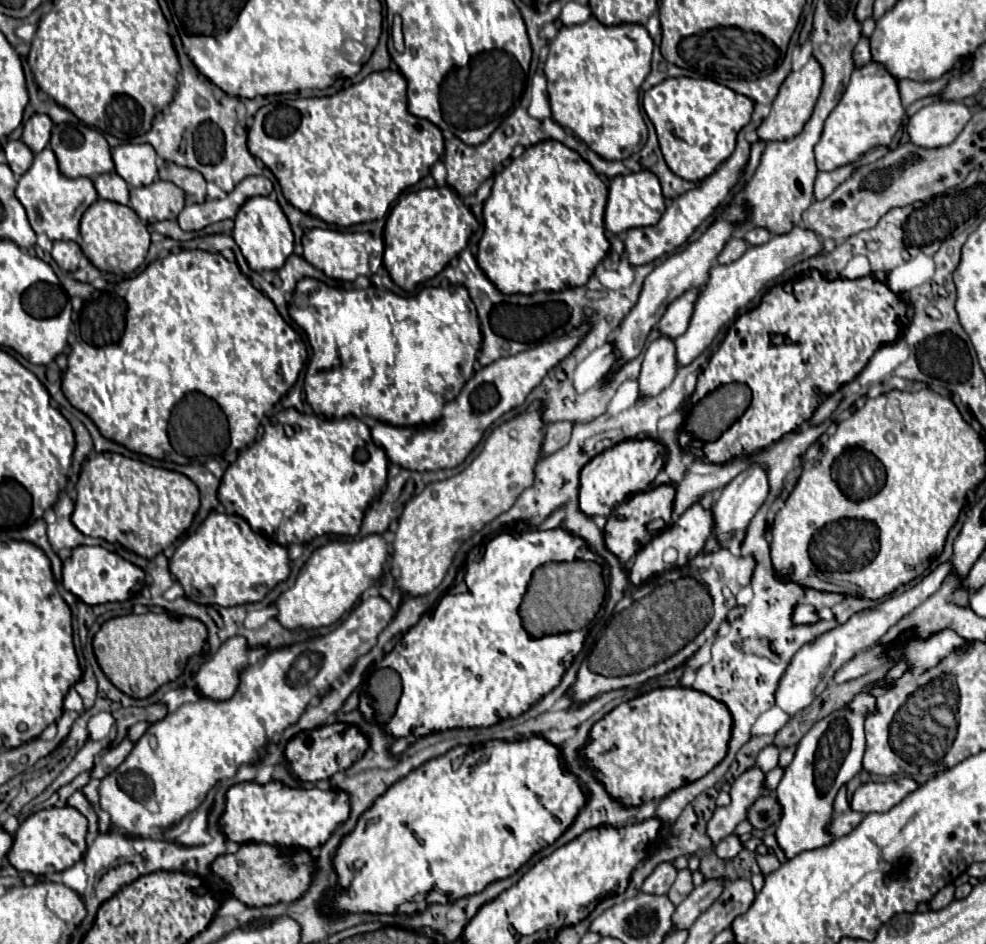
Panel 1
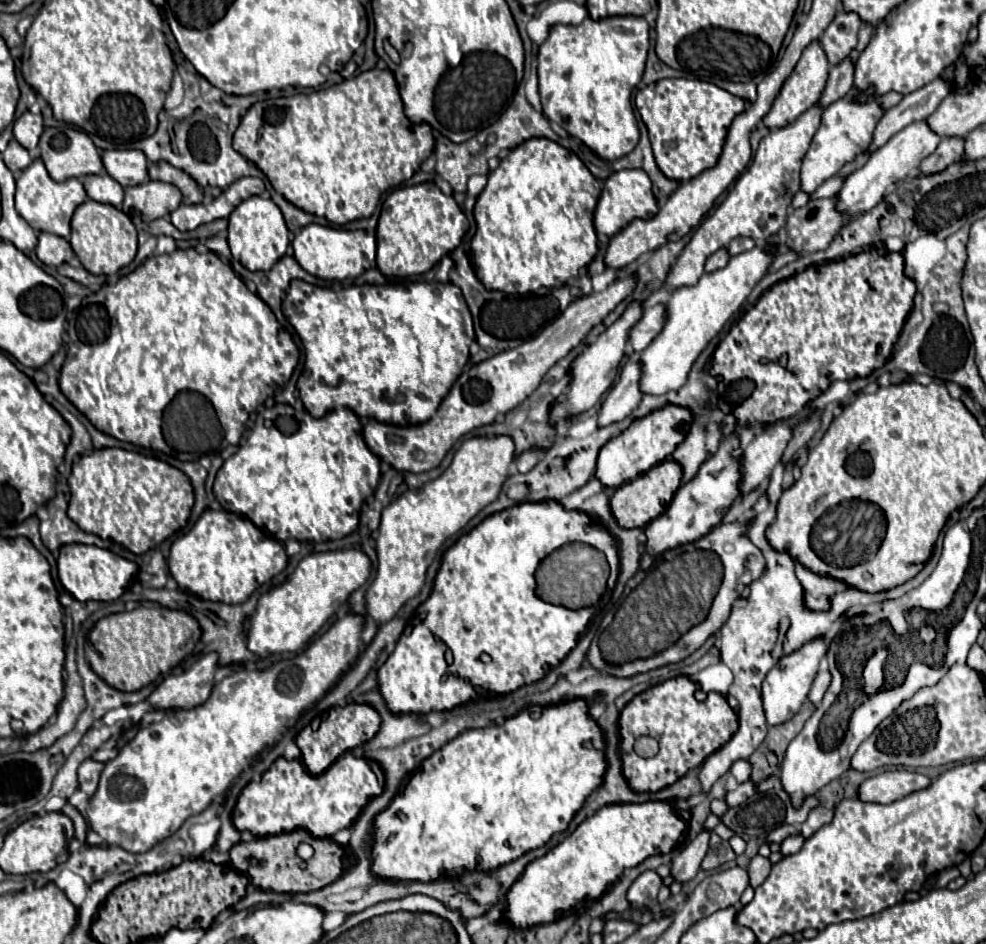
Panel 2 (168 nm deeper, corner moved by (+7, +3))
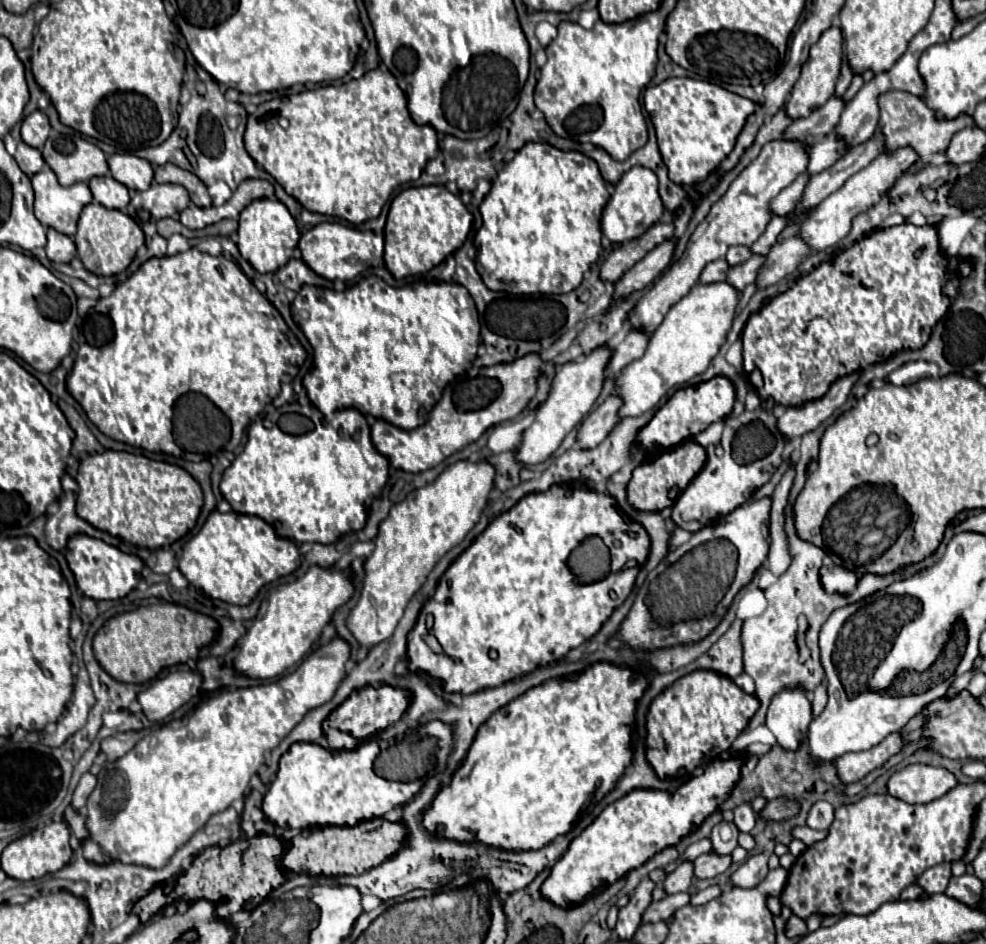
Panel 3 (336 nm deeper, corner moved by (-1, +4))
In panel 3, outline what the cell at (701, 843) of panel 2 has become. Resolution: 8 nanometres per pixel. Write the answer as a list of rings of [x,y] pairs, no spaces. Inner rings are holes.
[[[690,860],[682,862],[674,872],[670,872],[664,880],[664,890],[666,894],[676,894],[676,892],[688,892],[688,888],[694,882],[694,866]]]

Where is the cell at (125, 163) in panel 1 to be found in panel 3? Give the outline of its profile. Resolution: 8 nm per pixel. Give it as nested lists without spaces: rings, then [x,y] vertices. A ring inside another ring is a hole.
[[[112,154],[108,166],[112,176],[130,190],[146,190],[154,180],[152,164],[134,154]]]

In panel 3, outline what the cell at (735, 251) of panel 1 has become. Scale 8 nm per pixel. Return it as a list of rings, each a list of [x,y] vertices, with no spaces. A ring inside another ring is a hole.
[[[724,258],[714,260],[714,262],[710,262],[710,264],[704,268],[700,280],[706,282],[706,284],[708,284],[708,282],[720,282],[720,280],[726,280],[728,270],[730,270],[730,264],[726,264]]]

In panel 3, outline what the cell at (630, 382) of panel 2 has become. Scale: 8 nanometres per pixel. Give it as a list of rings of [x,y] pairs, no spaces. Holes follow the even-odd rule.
[[[618,396],[606,398],[592,414],[588,414],[578,430],[578,444],[580,448],[594,448],[598,446],[616,426],[618,426]]]

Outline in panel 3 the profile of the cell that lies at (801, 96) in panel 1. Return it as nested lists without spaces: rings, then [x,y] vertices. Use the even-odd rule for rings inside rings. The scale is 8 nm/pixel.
[[[832,26],[826,32],[822,32],[820,40],[814,44],[814,48],[810,48],[810,58],[802,66],[802,76],[798,78],[798,84],[794,84],[790,100],[786,102],[786,116],[790,116],[792,120],[806,118],[812,110],[826,104],[826,100],[834,94],[836,80],[840,74],[840,62],[842,62],[842,32],[840,28]]]

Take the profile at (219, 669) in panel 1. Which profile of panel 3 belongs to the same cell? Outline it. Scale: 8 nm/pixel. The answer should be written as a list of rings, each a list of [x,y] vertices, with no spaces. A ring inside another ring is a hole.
[[[172,672],[160,680],[156,680],[148,690],[138,694],[138,702],[142,712],[152,722],[166,720],[172,712],[182,708],[202,686],[202,674],[198,672]]]

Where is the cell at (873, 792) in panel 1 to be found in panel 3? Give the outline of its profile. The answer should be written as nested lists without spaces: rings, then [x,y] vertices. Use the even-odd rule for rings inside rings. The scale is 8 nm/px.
[[[912,764],[894,772],[888,780],[888,794],[908,804],[926,804],[944,796],[958,782],[944,768]]]

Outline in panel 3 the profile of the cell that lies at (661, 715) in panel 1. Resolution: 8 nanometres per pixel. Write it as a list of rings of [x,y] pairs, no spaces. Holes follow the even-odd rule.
[[[696,670],[678,678],[658,694],[646,714],[648,750],[646,760],[660,780],[674,780],[706,766],[742,734],[758,710],[756,696],[742,692],[730,678],[710,670]]]

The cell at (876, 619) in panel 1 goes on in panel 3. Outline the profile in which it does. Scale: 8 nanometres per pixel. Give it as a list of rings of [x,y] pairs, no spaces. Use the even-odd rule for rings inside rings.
[[[800,684],[794,688],[782,688],[782,692],[774,694],[766,714],[766,726],[782,748],[796,750],[800,740],[808,734],[810,720],[812,704]]]

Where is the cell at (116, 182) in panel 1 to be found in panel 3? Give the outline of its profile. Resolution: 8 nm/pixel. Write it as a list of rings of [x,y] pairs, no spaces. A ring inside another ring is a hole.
[[[110,174],[108,176],[96,176],[88,182],[92,196],[96,202],[100,202],[106,208],[114,208],[114,210],[126,210],[130,196],[128,196],[128,188],[124,184],[120,184],[118,180],[114,180]]]

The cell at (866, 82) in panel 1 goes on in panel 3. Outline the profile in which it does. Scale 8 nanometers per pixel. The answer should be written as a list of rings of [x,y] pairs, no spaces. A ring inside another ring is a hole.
[[[802,172],[802,176],[798,176],[790,188],[782,190],[772,202],[772,214],[786,214],[790,212],[790,208],[794,208],[794,204],[798,204],[798,200],[802,200],[802,188],[806,188],[806,180],[810,180],[810,176],[806,176],[806,172]]]

